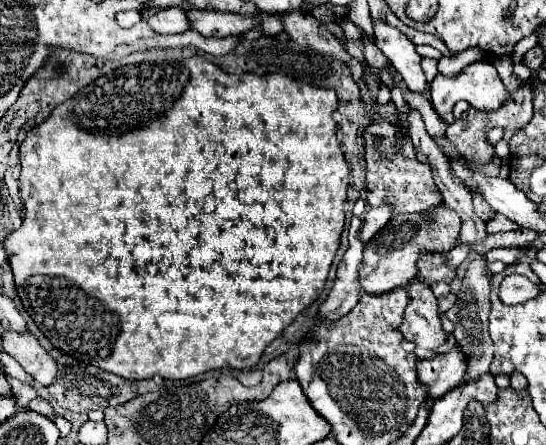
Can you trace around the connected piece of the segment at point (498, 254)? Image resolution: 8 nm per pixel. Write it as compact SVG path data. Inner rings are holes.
M496 248L487 253L488 261L501 261L508 266L518 262L518 259L523 256L524 250L516 248Z

